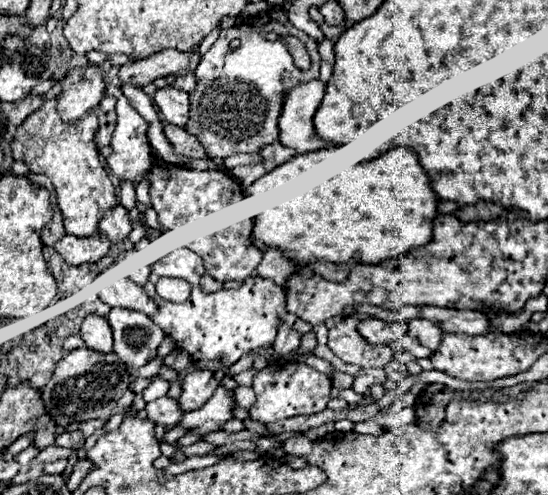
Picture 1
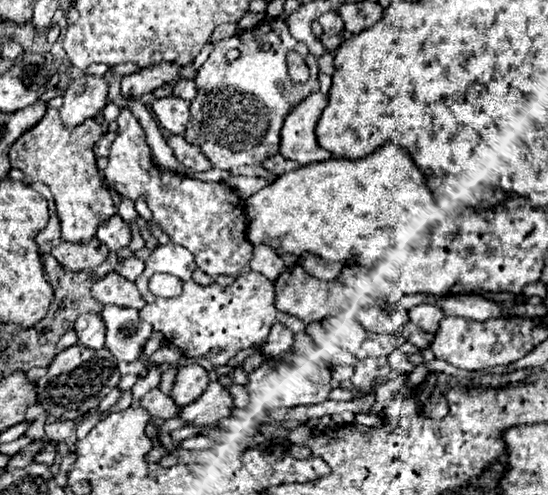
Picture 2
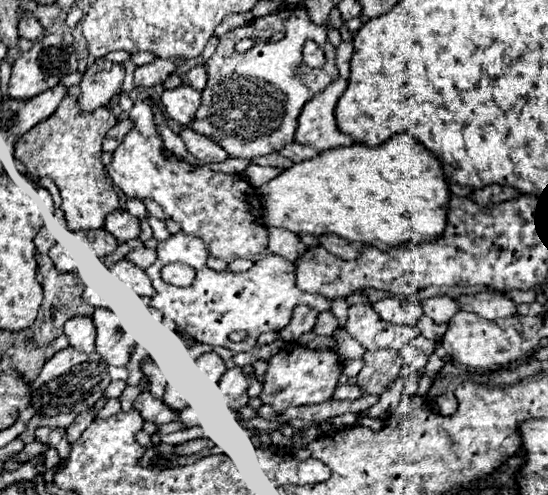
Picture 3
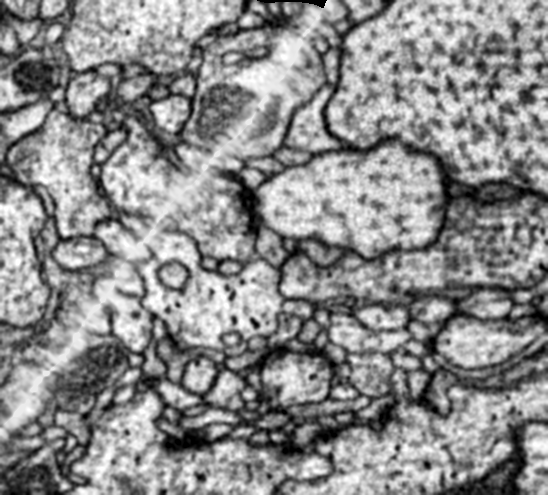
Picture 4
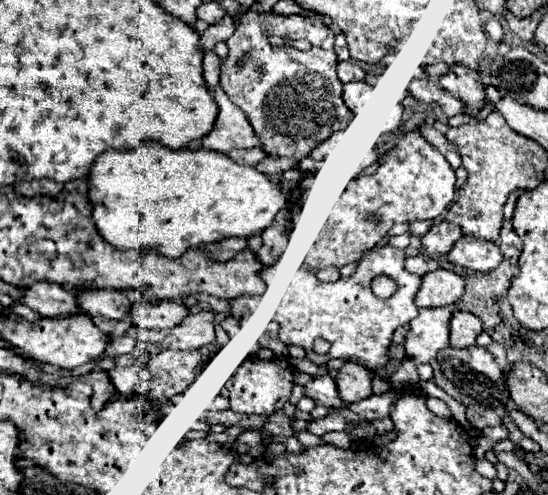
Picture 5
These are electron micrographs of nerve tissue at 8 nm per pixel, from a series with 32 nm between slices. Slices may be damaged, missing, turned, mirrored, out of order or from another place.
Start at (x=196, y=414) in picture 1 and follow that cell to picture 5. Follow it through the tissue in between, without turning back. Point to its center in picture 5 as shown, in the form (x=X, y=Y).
(x=321, y=389)

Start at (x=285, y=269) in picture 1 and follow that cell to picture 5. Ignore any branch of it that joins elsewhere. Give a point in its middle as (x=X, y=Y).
(x=274, y=240)

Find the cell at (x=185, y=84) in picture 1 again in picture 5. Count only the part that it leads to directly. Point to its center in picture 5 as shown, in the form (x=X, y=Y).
(x=343, y=70)

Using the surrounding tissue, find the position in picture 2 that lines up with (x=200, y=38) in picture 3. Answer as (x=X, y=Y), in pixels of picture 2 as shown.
(x=190, y=47)

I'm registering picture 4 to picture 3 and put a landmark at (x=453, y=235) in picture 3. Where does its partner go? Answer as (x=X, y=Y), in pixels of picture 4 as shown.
(x=446, y=237)

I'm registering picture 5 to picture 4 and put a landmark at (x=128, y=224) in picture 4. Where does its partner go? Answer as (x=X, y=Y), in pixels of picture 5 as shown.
(x=427, y=225)

